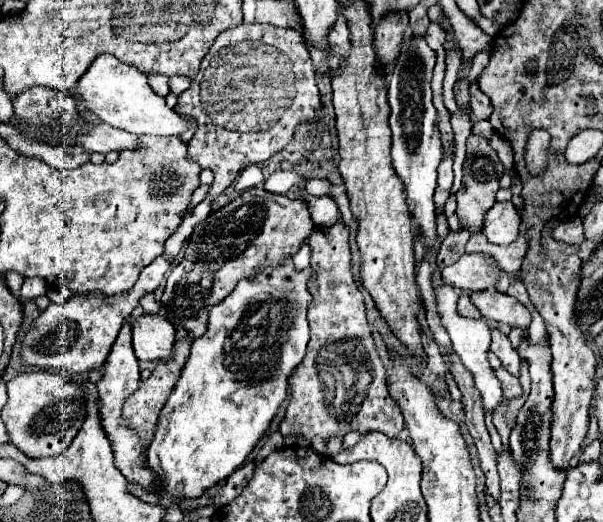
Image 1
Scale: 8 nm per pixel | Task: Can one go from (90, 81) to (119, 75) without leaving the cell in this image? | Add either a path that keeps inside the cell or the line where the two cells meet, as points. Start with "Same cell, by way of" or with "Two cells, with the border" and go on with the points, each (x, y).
Same cell, by way of (105, 81)

